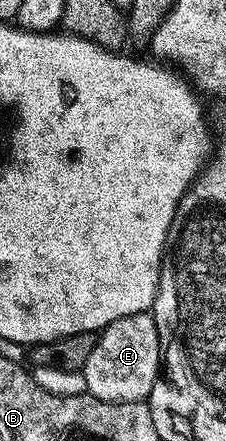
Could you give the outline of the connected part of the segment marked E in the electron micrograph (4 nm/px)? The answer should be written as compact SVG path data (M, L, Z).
M116 322L98 333L93 354L85 362L82 383L90 395L105 402L146 401L161 380L161 349L157 326L153 322Z

